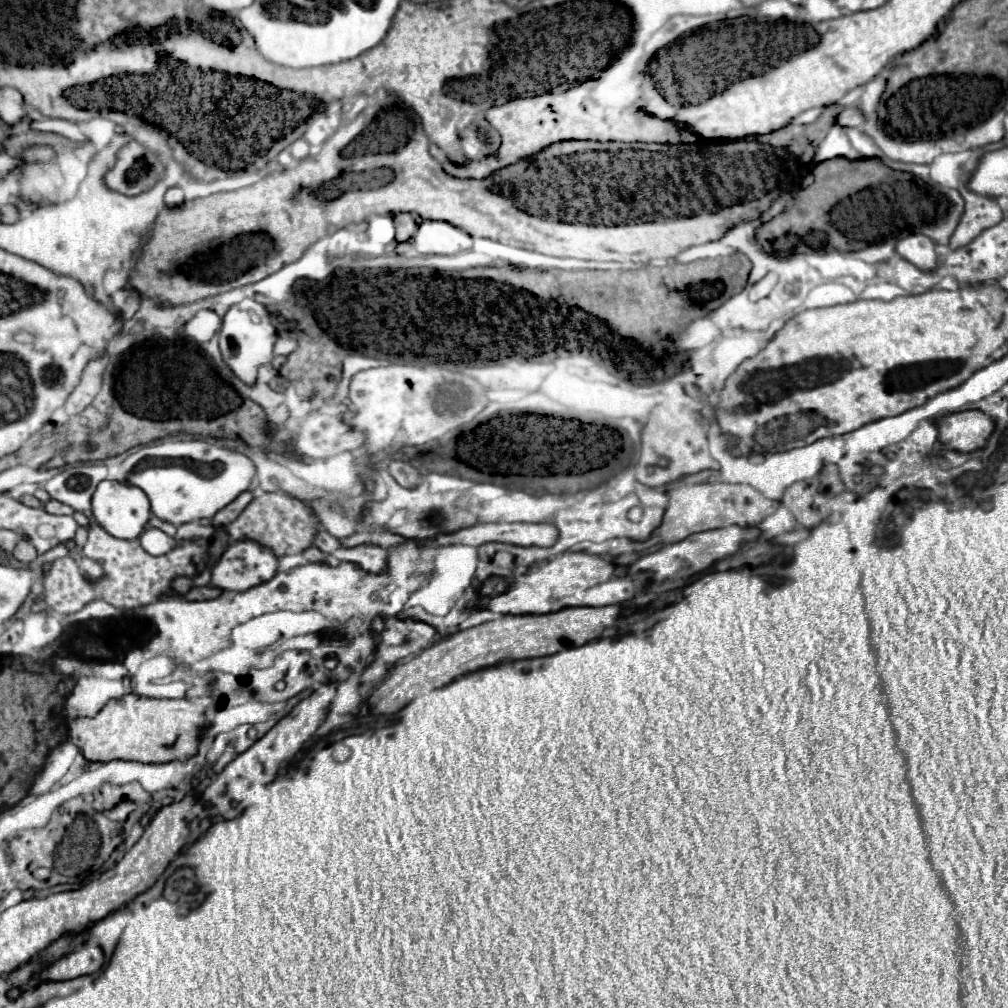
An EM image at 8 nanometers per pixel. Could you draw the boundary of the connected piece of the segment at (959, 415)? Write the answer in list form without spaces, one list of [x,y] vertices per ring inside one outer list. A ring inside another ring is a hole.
[[[980,410],[954,412],[938,426],[940,444],[958,452],[974,452],[982,448],[992,430],[994,420]]]

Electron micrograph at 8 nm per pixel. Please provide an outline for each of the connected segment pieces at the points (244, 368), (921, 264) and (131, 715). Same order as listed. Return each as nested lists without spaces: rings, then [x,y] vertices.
[[[244,298],[226,312],[220,328],[220,350],[224,362],[242,382],[246,384],[256,382],[258,366],[272,362],[274,342],[276,342],[276,318],[266,310],[266,306],[258,304],[252,298]]]
[[[920,232],[908,234],[906,238],[900,238],[896,244],[896,252],[918,266],[920,270],[932,270],[936,268],[936,252],[934,252],[934,242],[926,238]]]
[[[133,693],[106,702],[94,718],[66,718],[68,742],[78,746],[88,762],[116,758],[138,762],[186,760],[196,752],[202,726],[204,716],[194,700],[154,700]]]

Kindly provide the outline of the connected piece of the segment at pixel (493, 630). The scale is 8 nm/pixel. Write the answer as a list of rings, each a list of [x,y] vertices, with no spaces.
[[[574,606],[562,608],[558,612],[548,614],[520,614],[520,616],[502,616],[492,622],[484,622],[466,630],[460,630],[440,642],[434,642],[418,656],[396,664],[386,680],[372,692],[366,700],[370,714],[396,714],[410,702],[410,688],[412,686],[432,686],[442,688],[450,684],[454,678],[488,668],[494,664],[504,664],[510,660],[526,660],[556,654],[570,646],[582,646],[594,638],[600,638],[602,630],[612,626],[618,618],[620,606],[604,606],[604,608],[590,608],[590,606]]]

